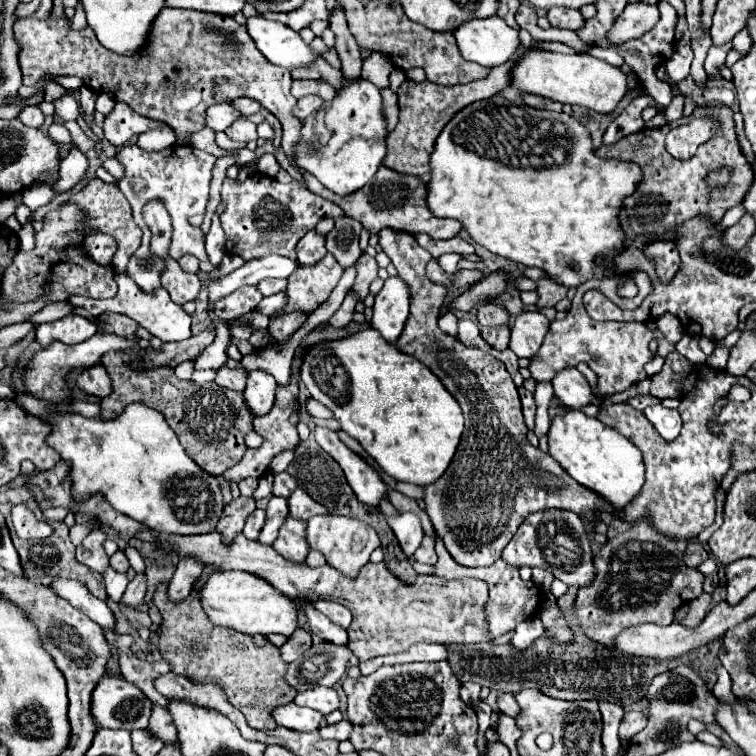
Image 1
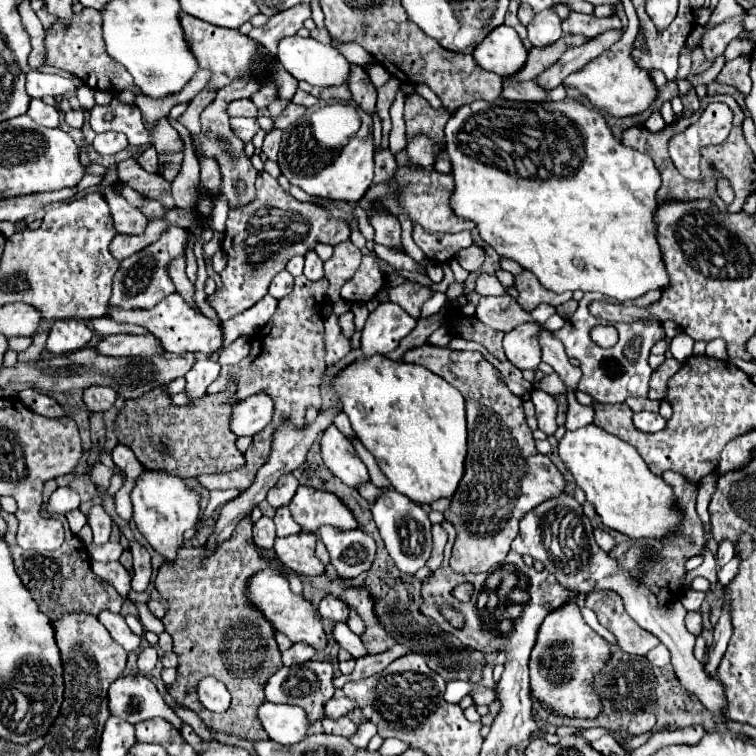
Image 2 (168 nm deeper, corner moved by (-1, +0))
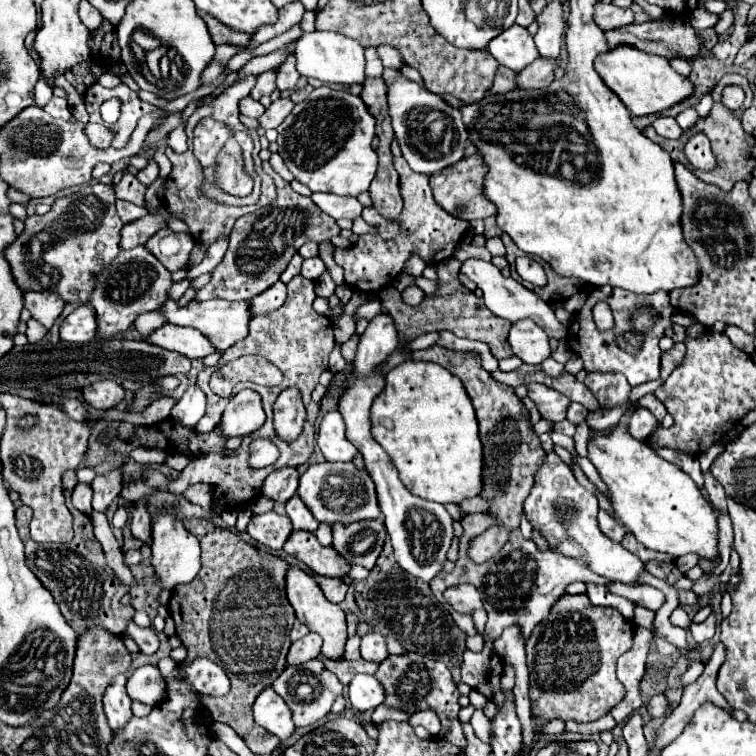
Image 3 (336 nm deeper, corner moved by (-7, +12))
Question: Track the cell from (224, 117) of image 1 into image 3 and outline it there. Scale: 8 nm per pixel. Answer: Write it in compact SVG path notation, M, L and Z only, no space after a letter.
M266 70L258 76L256 80L256 86L252 88L252 98L254 100L260 100L260 96L264 94L272 94L276 90L276 70Z

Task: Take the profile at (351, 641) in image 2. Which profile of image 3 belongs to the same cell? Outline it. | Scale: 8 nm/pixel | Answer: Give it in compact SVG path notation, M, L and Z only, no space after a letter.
M370 632L370 634L362 636L360 656L362 656L364 660L368 660L368 662L378 662L378 664L380 664L380 662L384 662L384 660L390 658L390 652L388 652L388 648L386 648L384 638L382 638L380 634Z

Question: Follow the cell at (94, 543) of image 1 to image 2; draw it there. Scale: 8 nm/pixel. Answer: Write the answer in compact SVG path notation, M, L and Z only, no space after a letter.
M94 506L88 514L88 526L94 532L94 544L102 546L108 542L110 538L110 530L112 530L112 520L106 514L106 510L102 506Z

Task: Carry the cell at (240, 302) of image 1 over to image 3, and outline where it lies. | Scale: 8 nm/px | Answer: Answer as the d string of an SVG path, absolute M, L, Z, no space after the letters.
M268 161L262 163L262 170L272 176L278 198L274 206L270 208L260 208L254 214L242 216L236 220L232 236L230 236L230 246L224 256L224 260L218 264L214 270L210 282L196 292L194 300L208 300L212 296L216 298L226 298L226 300L252 300L254 296L262 294L268 290L272 284L280 280L280 274L286 270L290 258L298 252L298 248L308 242L324 242L330 240L332 236L340 234L338 224L334 218L324 214L310 198L304 198L296 194L288 182L284 182Z

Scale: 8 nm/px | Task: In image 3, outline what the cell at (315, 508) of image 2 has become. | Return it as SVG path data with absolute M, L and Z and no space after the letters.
M322 462L308 466L308 470L300 476L298 496L304 500L314 518L326 524L352 524L380 516L376 490L370 474L366 470L358 470L352 462Z

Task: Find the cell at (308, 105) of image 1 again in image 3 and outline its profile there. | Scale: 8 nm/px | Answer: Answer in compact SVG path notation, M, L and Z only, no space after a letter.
M282 96L282 98L274 100L274 102L266 108L266 112L258 118L260 128L264 128L264 130L268 130L268 128L278 128L278 124L282 124L282 120L292 112L292 108L294 108L294 104L292 104L292 100L290 100L288 96Z

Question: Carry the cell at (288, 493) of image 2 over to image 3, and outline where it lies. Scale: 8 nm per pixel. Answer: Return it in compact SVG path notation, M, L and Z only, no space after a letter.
M280 468L274 470L266 480L262 494L274 502L288 502L298 490L298 470L296 468Z

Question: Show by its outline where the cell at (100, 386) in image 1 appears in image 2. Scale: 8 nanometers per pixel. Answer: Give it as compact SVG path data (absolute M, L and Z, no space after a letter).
M90 386L84 390L84 402L92 412L104 412L114 406L116 392L110 386Z

